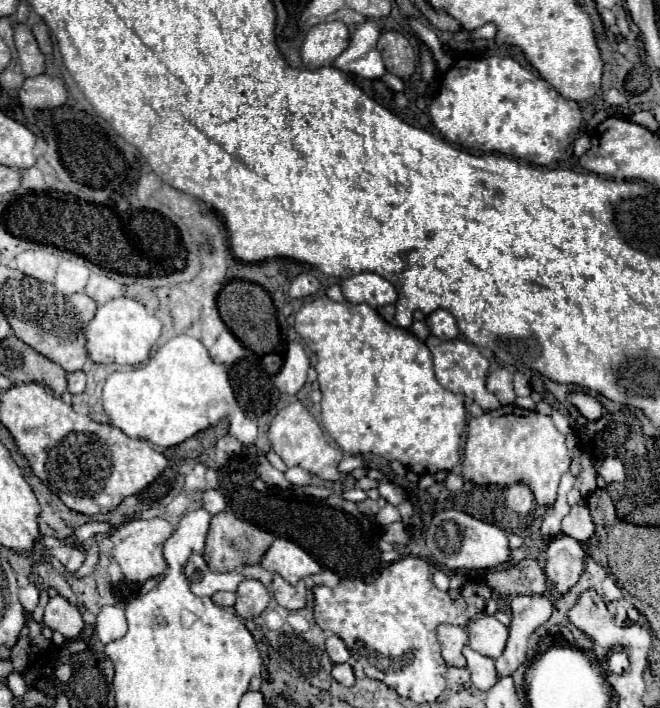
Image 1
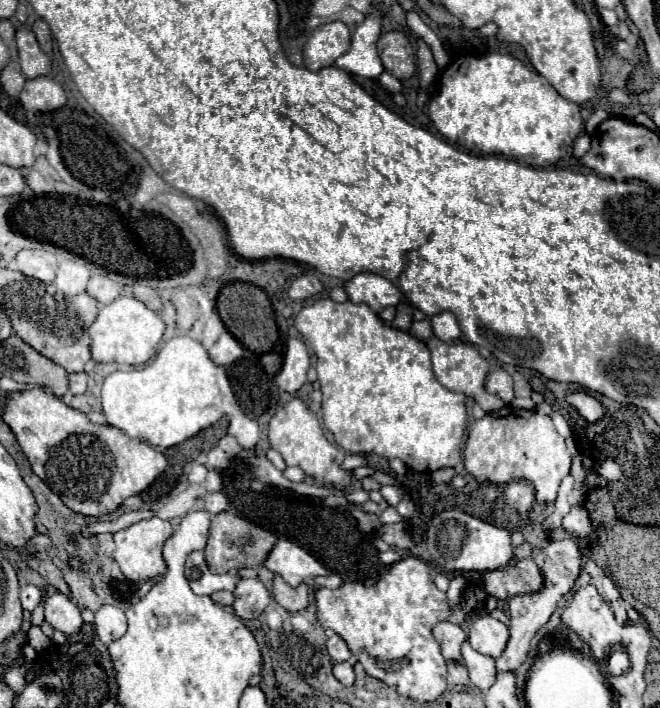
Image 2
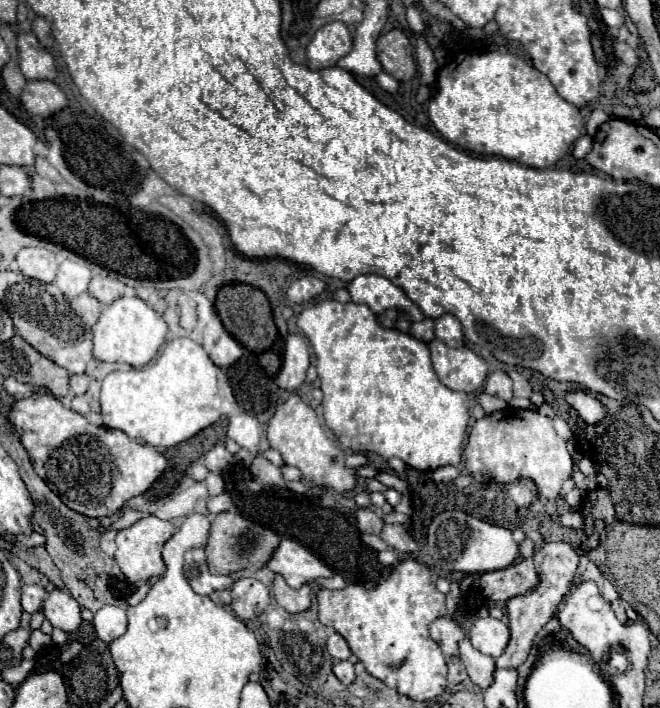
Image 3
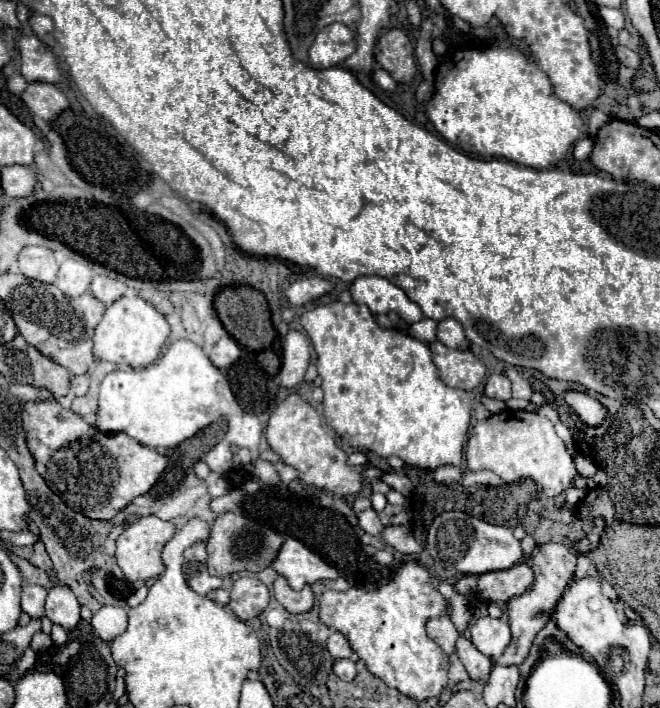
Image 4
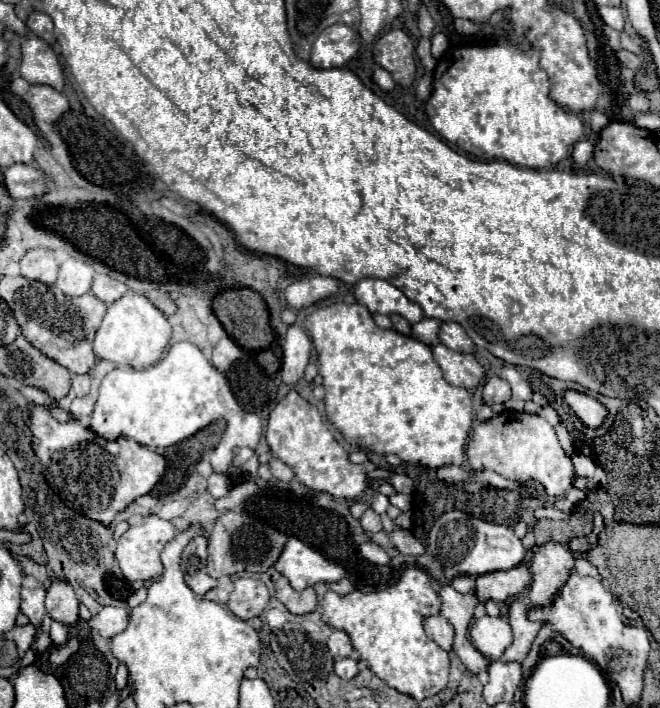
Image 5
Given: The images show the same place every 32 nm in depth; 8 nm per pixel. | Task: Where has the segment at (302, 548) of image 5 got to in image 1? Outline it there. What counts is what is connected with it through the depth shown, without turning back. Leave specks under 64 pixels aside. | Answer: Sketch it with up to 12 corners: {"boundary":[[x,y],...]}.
{"boundary":[[274,540],[260,564],[292,586],[322,572],[308,552]]}

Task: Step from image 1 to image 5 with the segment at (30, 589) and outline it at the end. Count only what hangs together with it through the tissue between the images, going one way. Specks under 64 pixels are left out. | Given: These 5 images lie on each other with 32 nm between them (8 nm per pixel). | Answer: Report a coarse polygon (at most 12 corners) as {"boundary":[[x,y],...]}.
{"boundary":[[22,590],[22,612],[40,628],[46,590]]}

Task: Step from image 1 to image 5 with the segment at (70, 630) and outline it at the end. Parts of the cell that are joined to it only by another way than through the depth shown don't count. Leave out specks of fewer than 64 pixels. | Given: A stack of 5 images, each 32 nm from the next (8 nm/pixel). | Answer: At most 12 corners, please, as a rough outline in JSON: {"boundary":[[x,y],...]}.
{"boundary":[[52,580],[46,612],[62,624],[78,620],[78,600],[66,580]]}

